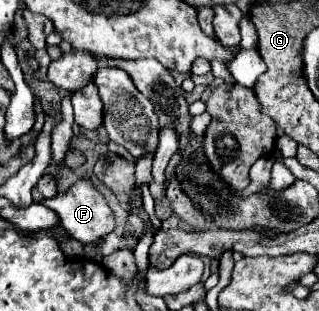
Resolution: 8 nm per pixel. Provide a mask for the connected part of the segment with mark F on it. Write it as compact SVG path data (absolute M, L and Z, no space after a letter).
M87 179L77 181L73 187L69 187L67 191L59 193L53 199L43 199L41 204L47 205L49 209L53 209L57 213L57 217L59 217L61 227L67 231L67 235L73 237L73 239L77 239L83 245L87 245L87 243L97 245L105 235L113 233L113 229L115 229L113 211L109 209L105 197Z

